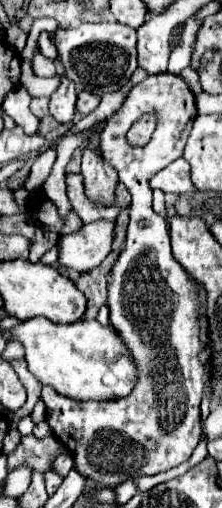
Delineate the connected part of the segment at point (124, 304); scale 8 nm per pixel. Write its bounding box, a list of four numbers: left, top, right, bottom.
[43,72,205,486]

